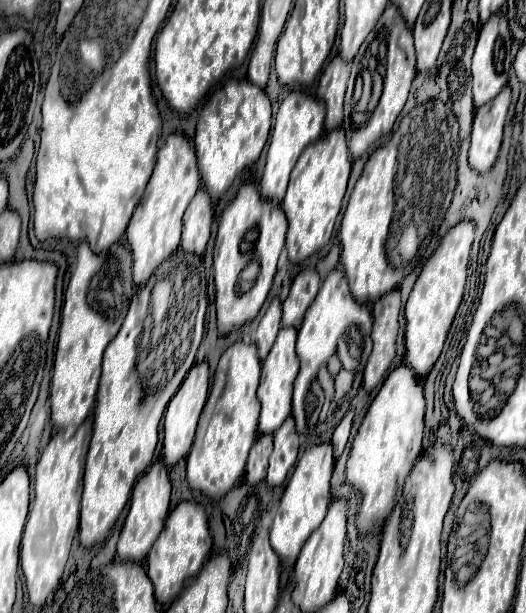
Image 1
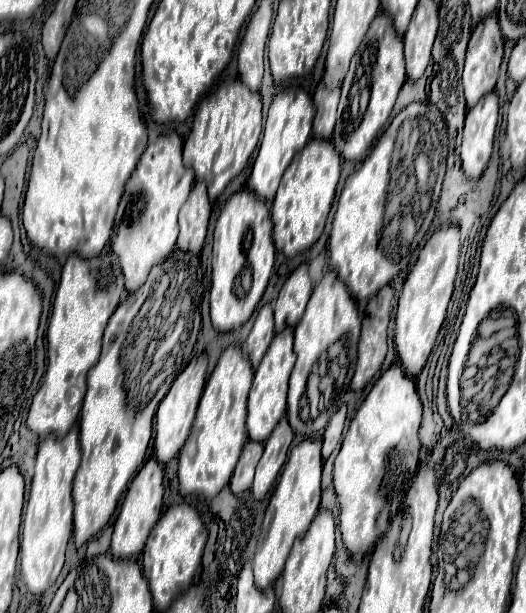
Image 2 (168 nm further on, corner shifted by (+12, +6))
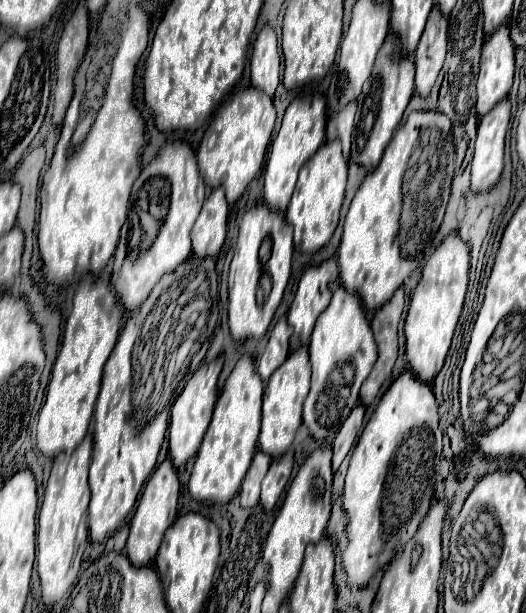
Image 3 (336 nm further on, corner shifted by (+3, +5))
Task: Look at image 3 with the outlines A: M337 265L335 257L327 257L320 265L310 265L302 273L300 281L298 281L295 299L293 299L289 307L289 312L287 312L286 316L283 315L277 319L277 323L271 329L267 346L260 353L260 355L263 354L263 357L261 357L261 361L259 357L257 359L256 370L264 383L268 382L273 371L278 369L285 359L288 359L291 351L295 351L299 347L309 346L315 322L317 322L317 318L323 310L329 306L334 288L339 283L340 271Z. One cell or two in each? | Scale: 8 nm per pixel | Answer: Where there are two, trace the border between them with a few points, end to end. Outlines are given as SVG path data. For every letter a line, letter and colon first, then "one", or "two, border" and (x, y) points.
A: two, border (286, 316), (286, 323), (291, 331), (289, 338), (289, 348), (291, 350)

